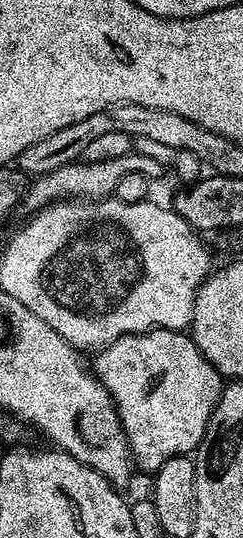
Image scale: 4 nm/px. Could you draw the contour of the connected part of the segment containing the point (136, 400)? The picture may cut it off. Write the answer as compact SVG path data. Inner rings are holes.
M154 328L148 332L129 334L117 338L111 344L94 353L95 376L109 390L115 408L119 411L121 426L127 435L134 463L147 474L153 474L169 458L194 453L205 438L209 418L217 406L225 387L224 377L211 365L209 358L197 350L194 340L186 331L174 332L168 328Z

